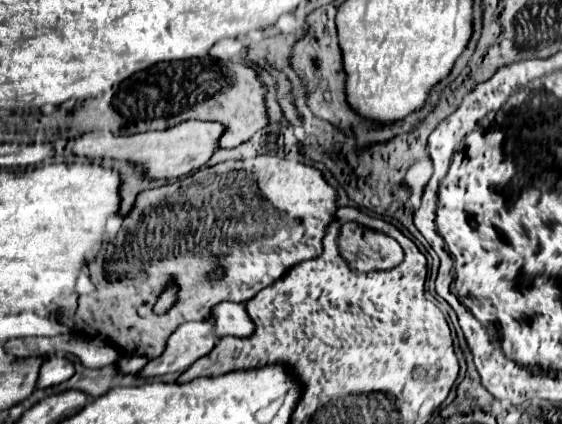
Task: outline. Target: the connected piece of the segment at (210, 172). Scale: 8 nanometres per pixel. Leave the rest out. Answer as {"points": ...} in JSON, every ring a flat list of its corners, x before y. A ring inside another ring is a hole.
{"points":[[274,153,202,167,194,175,180,177,164,187,146,189,138,195,130,217,124,219,120,241,112,241,108,249,88,265,92,283,96,287,94,293,80,297,76,315,68,321,62,319,62,323,92,337,104,337,108,343,120,347,128,355,148,355,154,359,162,355,168,337,178,329,178,325,206,319,210,309,222,301,248,303,258,291,272,285,290,267,320,255,322,239,330,223,336,221,336,201,338,191,326,183,322,171,300,161,282,159],[128,221,142,221,134,225,138,233,142,231,142,241,128,241],[170,277,180,285,178,303,172,307,172,311,168,311,168,315,154,315,152,307,156,297,150,299,150,293,162,293,162,283,166,283]]}

